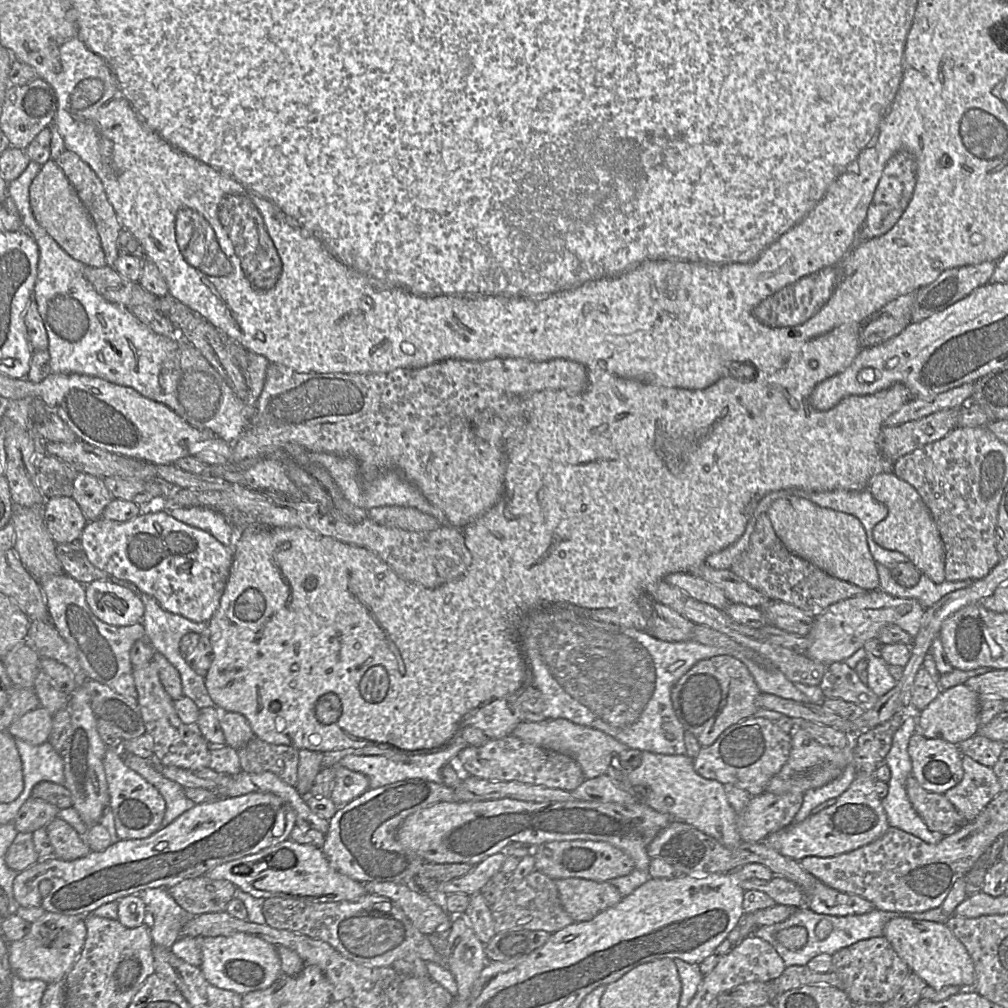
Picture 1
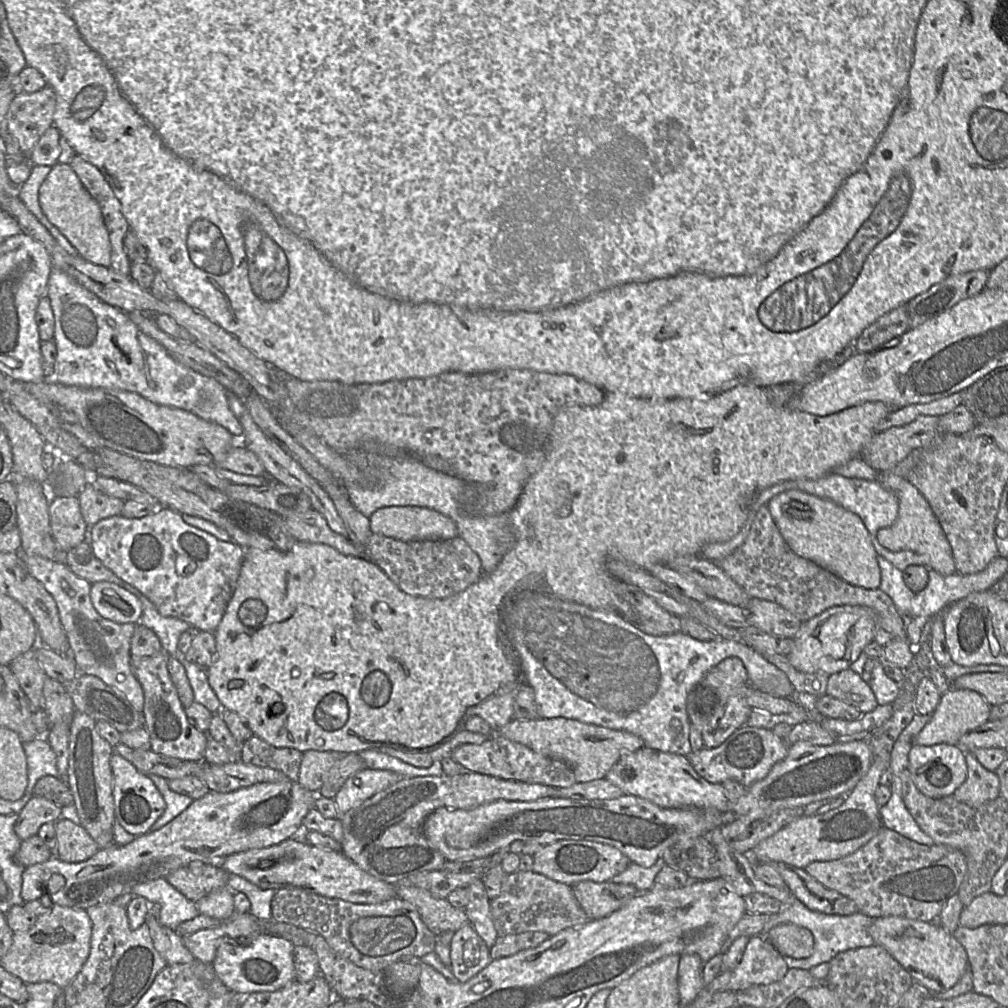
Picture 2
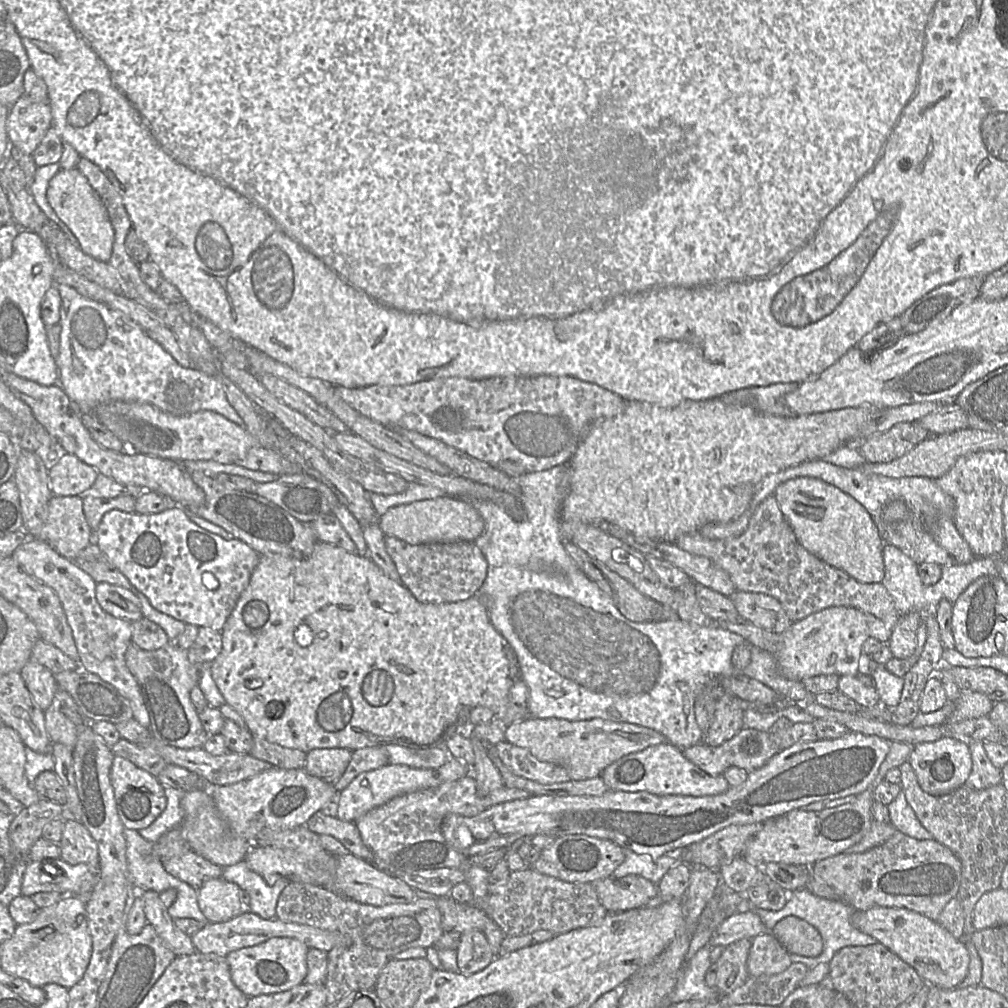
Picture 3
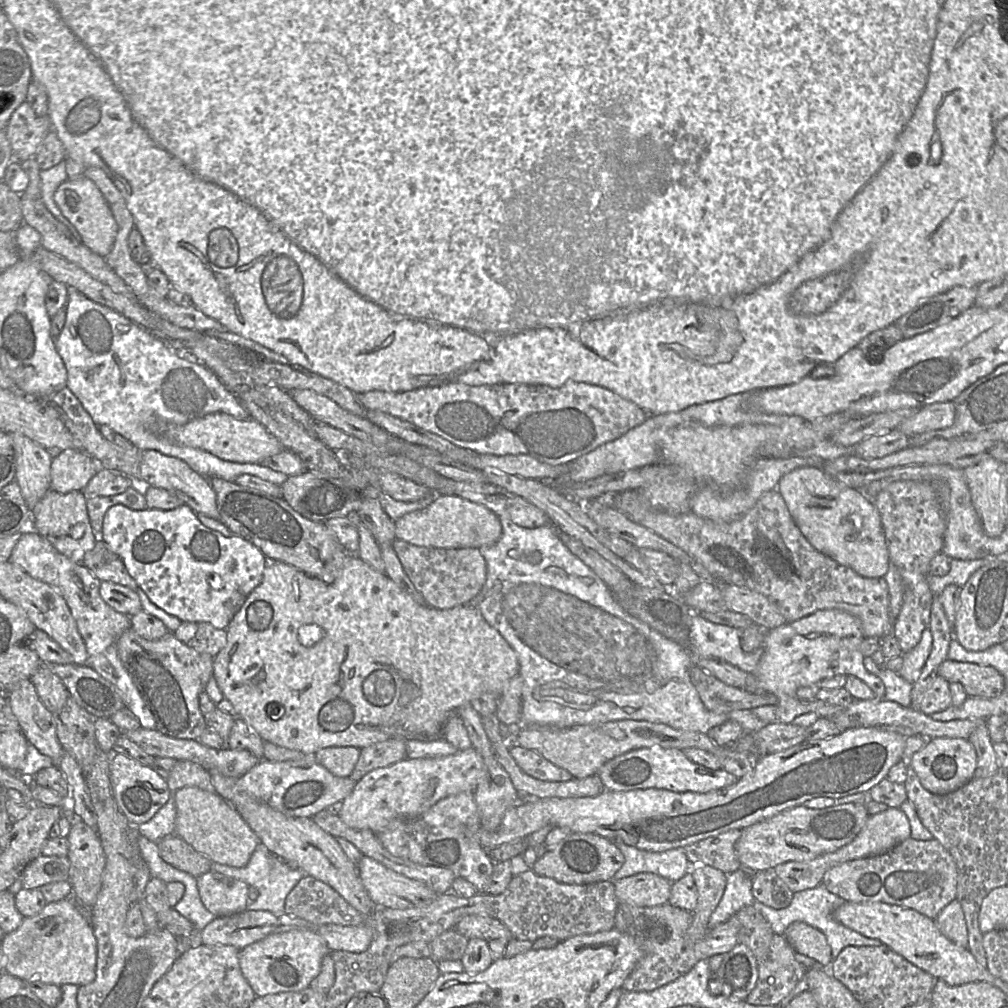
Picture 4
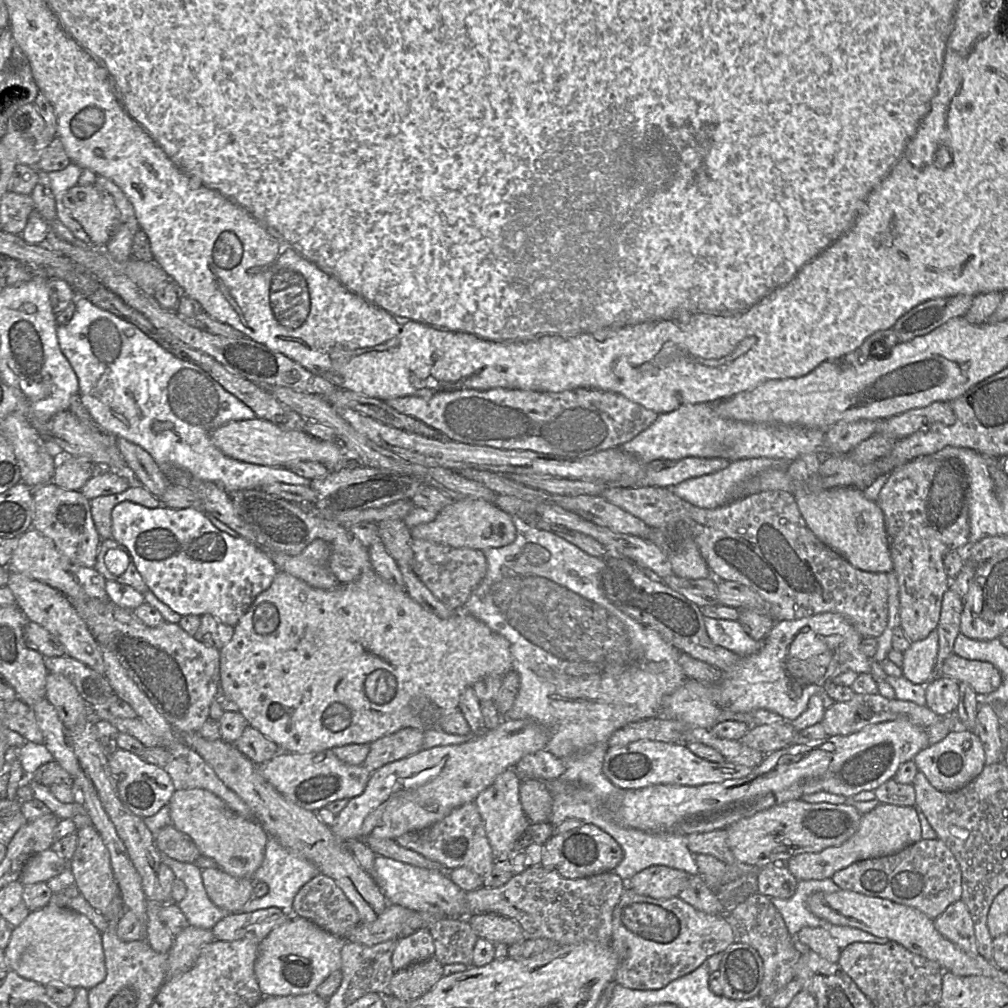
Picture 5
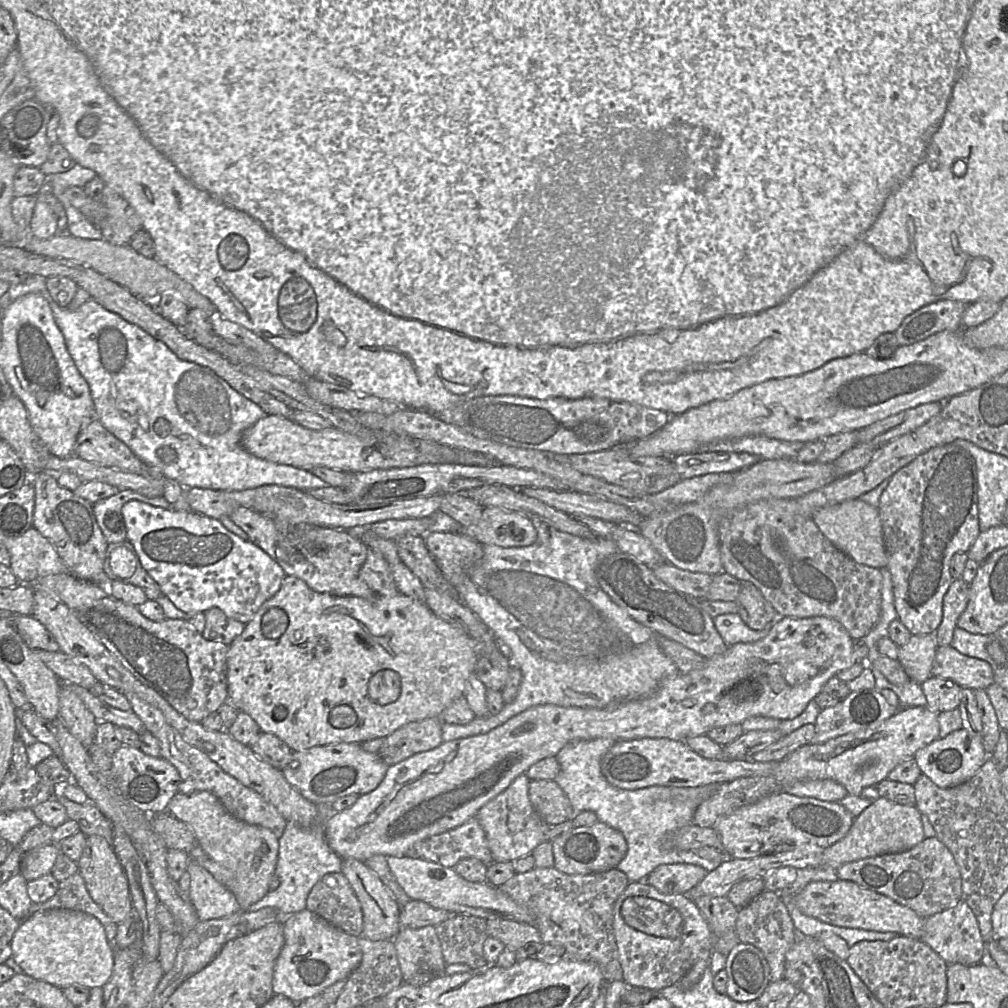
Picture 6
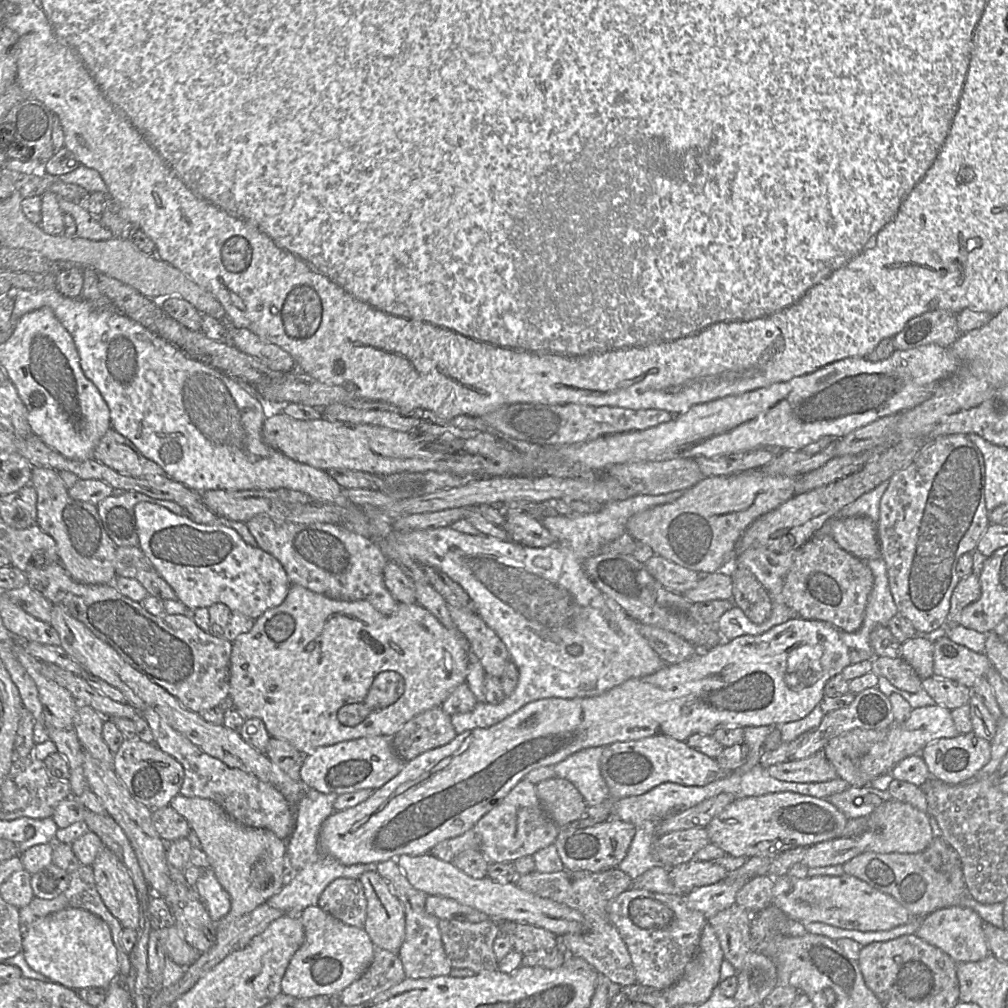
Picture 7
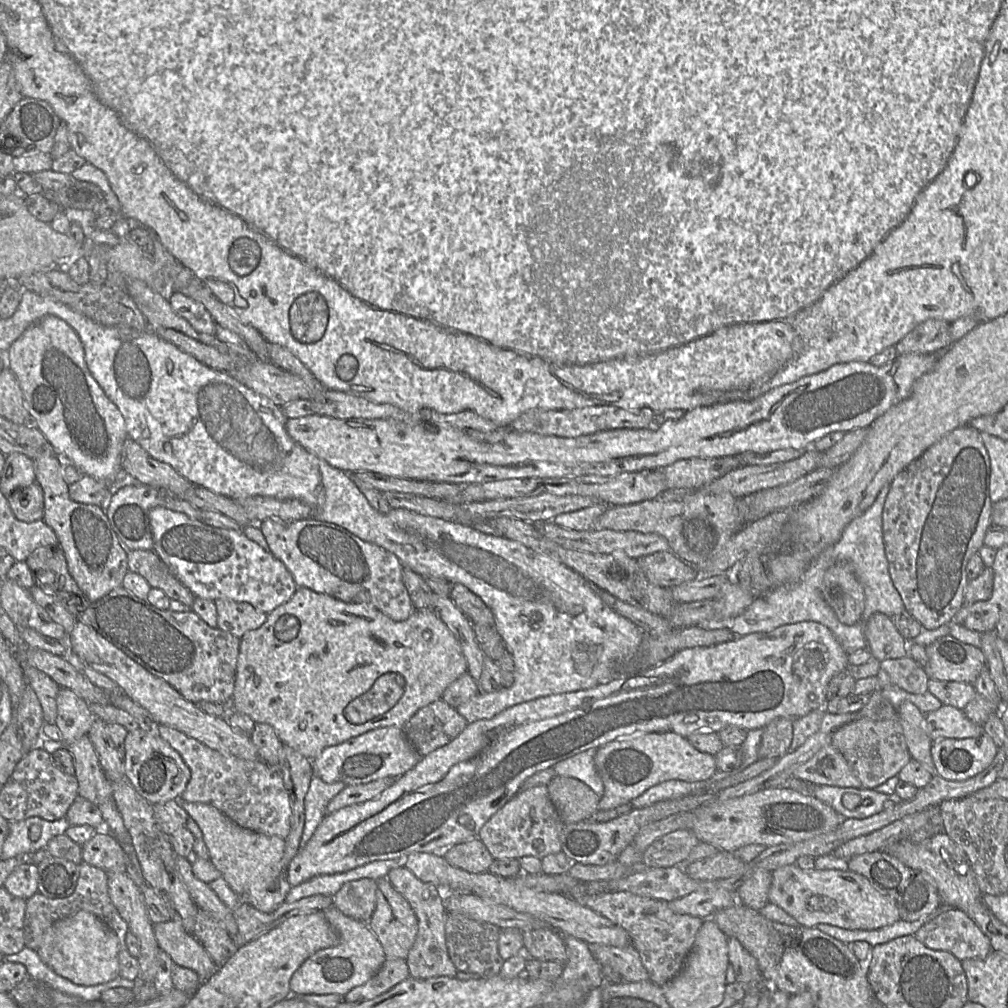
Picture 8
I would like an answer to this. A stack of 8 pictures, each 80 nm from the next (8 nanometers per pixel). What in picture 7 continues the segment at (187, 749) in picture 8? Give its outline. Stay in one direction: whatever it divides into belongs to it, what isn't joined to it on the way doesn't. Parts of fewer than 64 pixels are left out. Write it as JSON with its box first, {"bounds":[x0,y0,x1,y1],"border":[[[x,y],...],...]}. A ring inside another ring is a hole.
{"bounds":[139,709,294,841],"border":[[[145,709],[139,713],[147,721],[154,736],[154,743],[184,768],[184,780],[179,794],[185,797],[210,799],[220,805],[232,819],[244,826],[268,829],[284,841],[289,838],[294,826],[294,807],[279,790],[253,774],[231,768],[205,753],[172,728],[155,710]]]}

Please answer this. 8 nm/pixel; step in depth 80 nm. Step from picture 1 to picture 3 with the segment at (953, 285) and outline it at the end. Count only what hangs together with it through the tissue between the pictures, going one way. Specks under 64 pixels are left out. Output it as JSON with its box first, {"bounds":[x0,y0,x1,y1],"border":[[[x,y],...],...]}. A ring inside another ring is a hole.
{"bounds":[900,276,983,333],"border":[[[978,276],[962,278],[925,294],[900,316],[905,333],[918,333],[945,319],[959,305],[977,299],[983,279]]]}

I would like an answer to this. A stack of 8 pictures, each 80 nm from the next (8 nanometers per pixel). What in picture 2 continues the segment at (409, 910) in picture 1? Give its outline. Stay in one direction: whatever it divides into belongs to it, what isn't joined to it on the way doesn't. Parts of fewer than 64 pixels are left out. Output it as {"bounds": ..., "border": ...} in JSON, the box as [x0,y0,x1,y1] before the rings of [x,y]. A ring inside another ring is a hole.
{"bounds":[395,884,469,935],"border":[[[410,884],[395,885],[396,897],[413,904],[425,925],[435,935],[442,931],[457,931],[469,923],[465,909],[453,907],[447,899],[440,899],[428,891]]]}

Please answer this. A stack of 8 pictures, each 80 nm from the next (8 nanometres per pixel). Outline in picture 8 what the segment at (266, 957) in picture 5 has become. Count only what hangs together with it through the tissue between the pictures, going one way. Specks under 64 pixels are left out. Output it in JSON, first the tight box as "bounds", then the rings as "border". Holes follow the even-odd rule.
{"bounds":[290,906,386,997],"border":[[[334,906],[324,909],[323,914],[330,926],[338,934],[339,942],[335,946],[318,950],[299,966],[290,979],[291,995],[336,994],[343,997],[352,988],[367,982],[373,977],[386,960],[386,954],[381,943],[367,923],[344,915]]]}

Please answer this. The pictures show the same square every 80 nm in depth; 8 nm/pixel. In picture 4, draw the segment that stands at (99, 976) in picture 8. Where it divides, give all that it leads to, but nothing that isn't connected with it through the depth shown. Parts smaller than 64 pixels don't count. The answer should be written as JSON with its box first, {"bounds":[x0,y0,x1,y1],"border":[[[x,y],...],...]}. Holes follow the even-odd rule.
{"bounds":[1,898,96,986],"border":[[[71,898],[47,903],[39,914],[24,918],[15,931],[3,937],[1,949],[3,972],[24,982],[82,986],[91,983],[96,976],[96,938],[89,919]]]}

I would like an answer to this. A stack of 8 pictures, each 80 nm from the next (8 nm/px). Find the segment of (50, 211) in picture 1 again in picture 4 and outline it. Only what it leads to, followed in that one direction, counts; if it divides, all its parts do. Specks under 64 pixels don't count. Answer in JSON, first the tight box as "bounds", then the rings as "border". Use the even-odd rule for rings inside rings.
{"bounds":[54,176,118,258],"border":[[[85,176],[67,179],[56,189],[54,201],[65,218],[79,232],[81,242],[93,253],[105,258],[113,247],[118,225],[105,197],[96,184]]]}

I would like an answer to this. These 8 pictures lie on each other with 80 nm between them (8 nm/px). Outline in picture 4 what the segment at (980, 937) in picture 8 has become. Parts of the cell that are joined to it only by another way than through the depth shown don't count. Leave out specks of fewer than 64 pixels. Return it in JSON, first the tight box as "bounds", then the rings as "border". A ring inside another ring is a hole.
{"bounds":[934,899,968,948],"border":[[[955,899],[946,905],[934,919],[940,932],[958,946],[967,948],[968,932],[964,912]]]}

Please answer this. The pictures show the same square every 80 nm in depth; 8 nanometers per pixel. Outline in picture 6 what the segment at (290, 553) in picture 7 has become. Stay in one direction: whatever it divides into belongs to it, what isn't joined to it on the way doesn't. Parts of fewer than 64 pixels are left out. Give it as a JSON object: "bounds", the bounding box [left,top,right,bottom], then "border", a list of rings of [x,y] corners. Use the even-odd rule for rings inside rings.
{"bounds":[229,507,377,599],"border":[[[244,507],[237,509],[229,518],[247,534],[249,541],[267,553],[287,576],[299,578],[313,591],[333,596],[356,596],[365,599],[372,599],[377,596],[359,578],[361,567],[367,558],[368,548],[359,537],[351,533],[352,531],[316,526],[297,527],[290,534],[282,534],[270,518]]]}

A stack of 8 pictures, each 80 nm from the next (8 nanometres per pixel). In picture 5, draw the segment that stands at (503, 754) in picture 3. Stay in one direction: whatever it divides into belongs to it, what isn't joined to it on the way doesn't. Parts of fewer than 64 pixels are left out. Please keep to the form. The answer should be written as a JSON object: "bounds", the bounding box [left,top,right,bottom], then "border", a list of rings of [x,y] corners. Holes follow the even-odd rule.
{"bounds":[515,749,566,781],"border":[[[546,749],[525,755],[515,769],[521,776],[541,781],[560,779],[566,771],[565,761],[555,757]]]}

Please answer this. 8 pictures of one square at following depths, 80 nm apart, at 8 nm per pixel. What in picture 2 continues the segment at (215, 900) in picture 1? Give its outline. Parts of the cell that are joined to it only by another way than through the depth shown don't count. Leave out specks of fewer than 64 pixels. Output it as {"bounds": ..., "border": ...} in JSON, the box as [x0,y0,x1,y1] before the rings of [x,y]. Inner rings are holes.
{"bounds":[165,861,229,902],"border":[[[193,861],[170,873],[165,879],[187,899],[198,902],[211,892],[224,888],[229,873],[219,865]]]}

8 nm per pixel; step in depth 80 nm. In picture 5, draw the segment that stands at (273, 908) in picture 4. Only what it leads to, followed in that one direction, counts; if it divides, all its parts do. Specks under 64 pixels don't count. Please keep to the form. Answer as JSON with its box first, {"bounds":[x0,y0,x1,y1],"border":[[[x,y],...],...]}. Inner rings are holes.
{"bounds":[240,838,320,916],"border":[[[269,838],[265,847],[262,864],[251,878],[253,883],[266,883],[268,892],[261,897],[250,899],[242,907],[240,912],[253,912],[258,909],[276,907],[284,914],[294,916],[293,900],[295,895],[304,884],[318,874],[320,874],[320,872],[312,862],[293,854],[284,848],[277,840]]]}

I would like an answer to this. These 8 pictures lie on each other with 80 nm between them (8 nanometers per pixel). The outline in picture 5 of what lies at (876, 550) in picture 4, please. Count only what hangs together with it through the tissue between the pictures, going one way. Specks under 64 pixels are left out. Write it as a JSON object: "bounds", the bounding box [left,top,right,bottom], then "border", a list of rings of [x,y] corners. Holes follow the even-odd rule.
{"bounds":[787,453,892,573],"border":[[[820,453],[804,454],[787,467],[794,483],[792,495],[808,528],[855,568],[874,573],[892,572],[884,515],[876,502],[868,499],[861,489],[853,487],[835,487],[818,492],[807,488],[807,480],[818,473],[823,457]]]}

